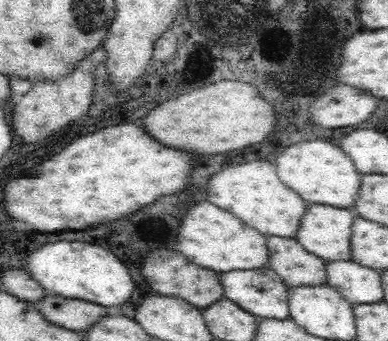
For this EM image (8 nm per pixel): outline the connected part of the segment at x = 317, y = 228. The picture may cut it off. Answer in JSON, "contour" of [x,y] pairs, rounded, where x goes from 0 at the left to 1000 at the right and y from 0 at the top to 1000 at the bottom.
{"contour":[[[835,598],[794,601],[789,622],[773,633],[760,704],[794,739],[812,745],[838,768],[902,762],[905,669],[915,633],[907,610],[866,610]]]}

